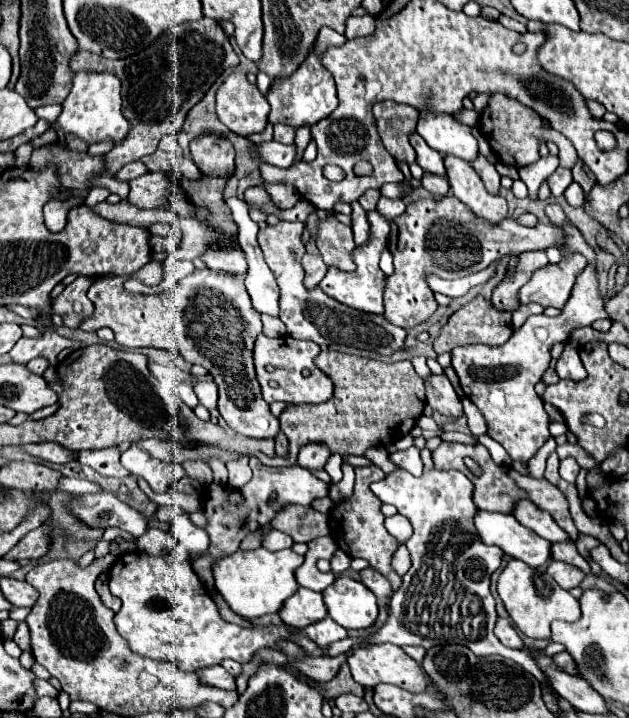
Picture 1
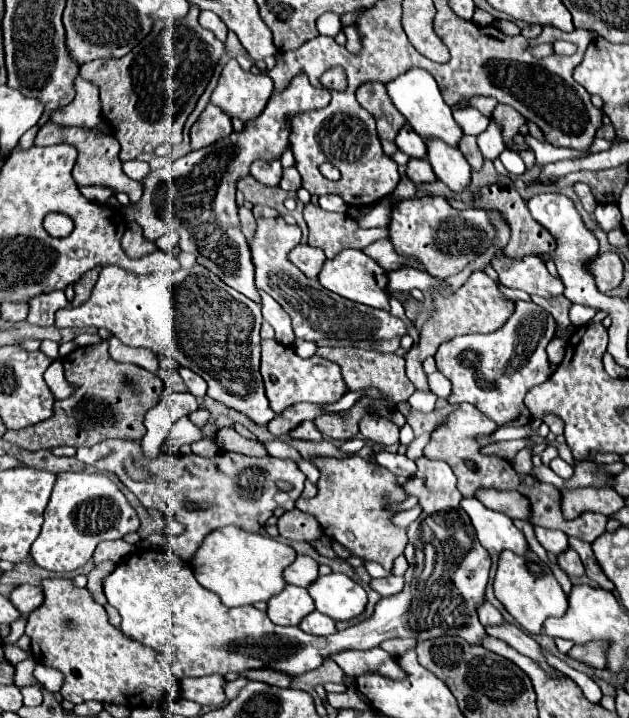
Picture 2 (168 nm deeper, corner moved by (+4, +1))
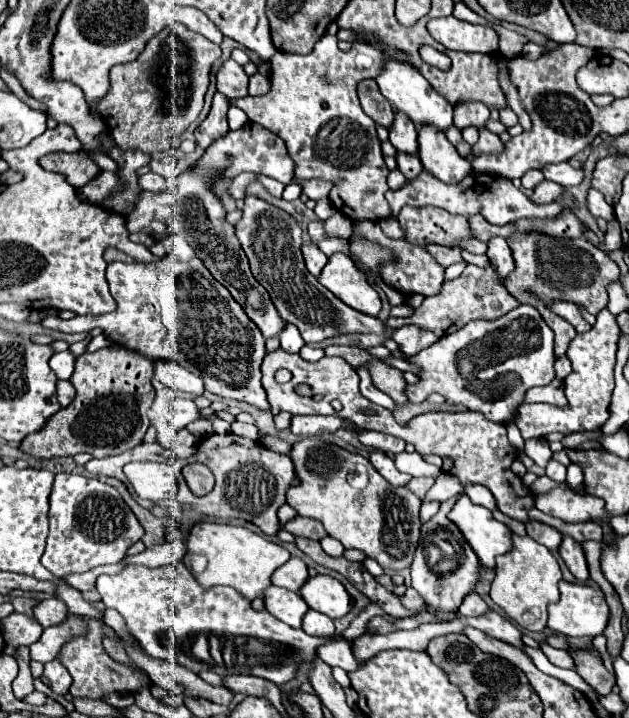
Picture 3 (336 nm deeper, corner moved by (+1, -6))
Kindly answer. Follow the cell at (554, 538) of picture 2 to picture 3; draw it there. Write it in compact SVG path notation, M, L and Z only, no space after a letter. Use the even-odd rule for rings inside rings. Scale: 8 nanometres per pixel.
M530 521L530 523L526 525L526 531L528 531L528 535L530 535L534 541L538 541L540 545L544 545L544 547L550 549L550 551L556 551L556 549L560 547L560 543L562 543L562 535L560 535L556 529L552 529L552 527L548 527L548 525L542 525L542 523L538 523L538 521Z

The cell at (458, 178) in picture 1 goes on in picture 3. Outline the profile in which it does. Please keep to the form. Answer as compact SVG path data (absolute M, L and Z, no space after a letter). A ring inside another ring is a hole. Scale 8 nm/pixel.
M422 125L418 129L420 135L420 161L428 173L446 183L460 183L466 175L472 173L472 165L468 159L460 157L454 145L446 139L444 133L438 133L432 125Z

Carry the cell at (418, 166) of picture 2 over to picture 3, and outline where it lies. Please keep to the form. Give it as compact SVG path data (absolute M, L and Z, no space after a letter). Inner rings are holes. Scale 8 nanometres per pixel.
M398 153L396 155L398 161L398 169L404 173L404 177L408 181L412 181L412 177L418 177L418 173L422 173L422 161L418 155L408 155L408 153Z

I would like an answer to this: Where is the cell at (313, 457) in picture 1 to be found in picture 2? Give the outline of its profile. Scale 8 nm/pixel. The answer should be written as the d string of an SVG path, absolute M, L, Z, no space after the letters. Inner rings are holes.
M303 420L295 430L289 432L289 436L297 438L297 440L313 440L313 442L321 440L321 432L317 430L313 420Z

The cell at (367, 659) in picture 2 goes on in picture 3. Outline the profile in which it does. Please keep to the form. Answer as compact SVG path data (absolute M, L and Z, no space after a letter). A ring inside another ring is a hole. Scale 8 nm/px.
M344 639L330 641L330 643L322 645L322 647L318 649L318 657L320 657L326 665L330 665L330 667L342 667L342 669L348 671L348 673L364 665L364 661L358 661L358 659L354 657L354 651L352 651L350 643L344 641Z

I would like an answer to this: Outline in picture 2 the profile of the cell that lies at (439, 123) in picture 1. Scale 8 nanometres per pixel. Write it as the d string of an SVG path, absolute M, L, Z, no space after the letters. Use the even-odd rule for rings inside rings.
M411 68L411 70L399 74L395 80L387 82L385 88L387 88L387 94L389 94L393 106L407 118L407 122L413 126L413 130L421 138L439 138L451 146L457 146L463 132L461 132L459 124L453 120L451 108L441 98L441 92L437 88L435 78L427 70Z

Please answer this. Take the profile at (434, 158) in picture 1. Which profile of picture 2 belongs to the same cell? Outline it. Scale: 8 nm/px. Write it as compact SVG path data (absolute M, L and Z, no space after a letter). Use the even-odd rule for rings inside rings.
M407 122L399 130L395 144L401 152L405 152L411 158L425 158L425 154L427 154L423 138L419 138L419 134L415 134L415 130L411 130L411 126L407 126Z

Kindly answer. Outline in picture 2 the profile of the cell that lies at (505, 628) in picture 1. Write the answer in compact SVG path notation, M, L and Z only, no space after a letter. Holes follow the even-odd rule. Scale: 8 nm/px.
M483 602L483 604L481 604L481 610L477 610L477 612L479 612L479 620L481 620L481 624L483 624L483 626L503 622L501 612L499 612L495 606L491 606L489 602Z

